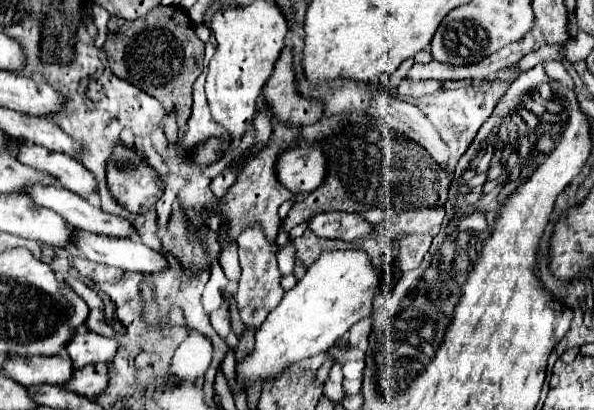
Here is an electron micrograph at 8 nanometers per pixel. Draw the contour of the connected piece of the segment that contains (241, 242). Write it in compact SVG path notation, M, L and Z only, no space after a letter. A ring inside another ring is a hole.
M253 225L247 231L243 231L241 237L237 239L237 245L239 245L239 259L241 259L243 273L239 279L237 293L235 293L235 303L237 303L237 309L239 309L243 323L253 325L257 329L265 321L269 311L277 307L277 303L281 301L281 297L285 293L281 289L281 273L279 273L277 259L275 259L275 253L279 247L271 245L265 239L259 225Z

